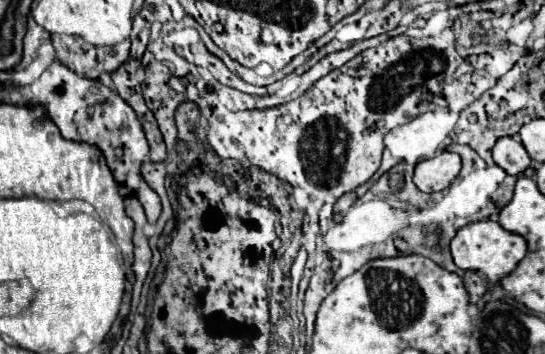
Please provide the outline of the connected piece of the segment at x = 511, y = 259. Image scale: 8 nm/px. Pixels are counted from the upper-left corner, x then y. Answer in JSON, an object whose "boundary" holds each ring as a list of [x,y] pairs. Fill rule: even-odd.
{"boundary":[[[493,220],[467,224],[451,240],[451,254],[453,254],[455,264],[463,270],[475,270],[475,272],[487,274],[491,286],[495,286],[505,274],[509,274],[519,264],[519,260],[525,256],[525,252],[527,252],[527,242],[521,236],[503,230]]]}

